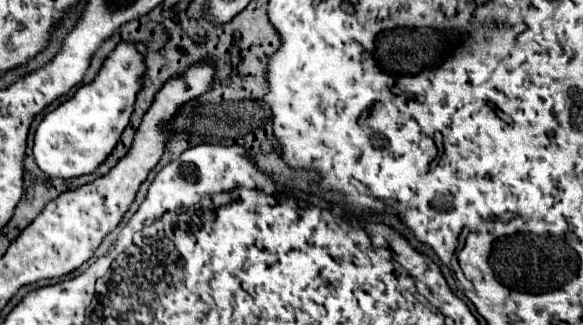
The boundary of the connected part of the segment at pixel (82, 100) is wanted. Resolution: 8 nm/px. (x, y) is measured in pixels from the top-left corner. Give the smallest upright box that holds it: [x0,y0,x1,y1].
[33,43,145,179]

